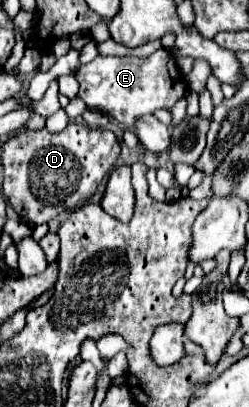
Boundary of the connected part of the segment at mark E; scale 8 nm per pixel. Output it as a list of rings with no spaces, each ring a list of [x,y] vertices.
[[[164,47],[146,59],[98,55],[94,61],[80,65],[76,71],[76,79],[80,83],[78,97],[88,109],[102,111],[114,117],[118,123],[134,127],[138,117],[154,113],[160,107],[172,109],[172,105],[186,95],[186,81],[174,63],[176,61]]]

